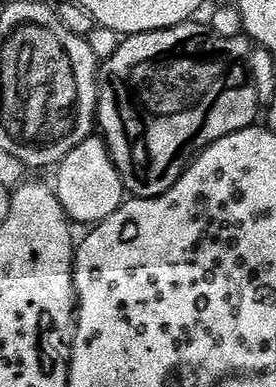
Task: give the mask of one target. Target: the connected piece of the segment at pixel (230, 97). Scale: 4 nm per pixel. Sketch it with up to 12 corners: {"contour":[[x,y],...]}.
{"contour":[[186,23],[126,36],[96,128],[158,197],[258,120],[250,38]]}

